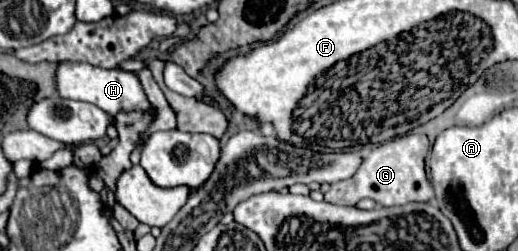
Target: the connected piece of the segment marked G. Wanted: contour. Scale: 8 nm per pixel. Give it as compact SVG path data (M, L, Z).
M405 134L385 144L373 146L363 152L363 162L353 178L331 184L325 192L325 200L339 206L355 206L363 198L371 198L381 206L401 206L407 202L427 202L435 196L435 190L425 174L425 156L431 144L425 134Z

